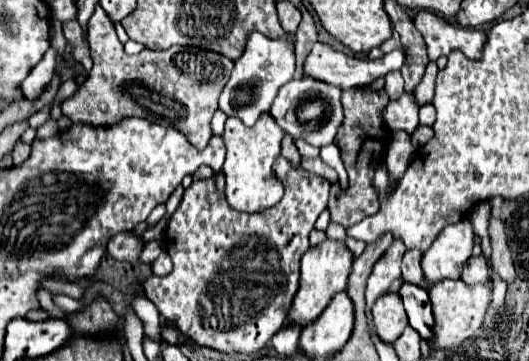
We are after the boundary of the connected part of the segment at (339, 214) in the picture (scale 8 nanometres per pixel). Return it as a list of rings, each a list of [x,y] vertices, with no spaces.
[[[374,89],[342,91],[344,119],[342,119],[342,125],[336,133],[334,145],[340,149],[340,157],[342,157],[344,167],[348,171],[348,189],[342,191],[340,183],[336,183],[330,191],[328,211],[330,211],[332,223],[348,227],[348,225],[352,225],[352,207],[380,207],[378,191],[374,187],[374,173],[384,159],[382,153],[386,151],[386,145],[390,139],[390,131],[388,131],[384,117],[382,117],[388,103],[390,103],[390,99],[388,99],[384,89],[380,89],[380,91],[374,91]]]

